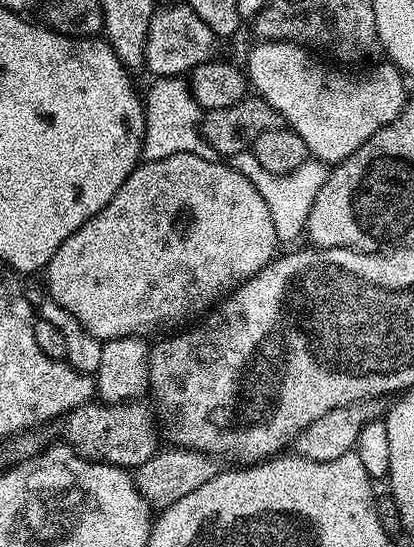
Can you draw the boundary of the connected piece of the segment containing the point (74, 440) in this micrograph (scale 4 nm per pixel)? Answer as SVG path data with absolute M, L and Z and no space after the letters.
M100 400L87 402L85 406L74 408L59 419L58 427L60 426L60 434L64 437L61 439L72 449L77 450L80 457L91 458L94 462L108 462L111 466L123 466L125 468L135 468L146 464L146 460L150 460L158 453L158 445L156 446L158 422L154 417L153 407L147 401L145 402L144 400L133 400L112 405L107 405Z

